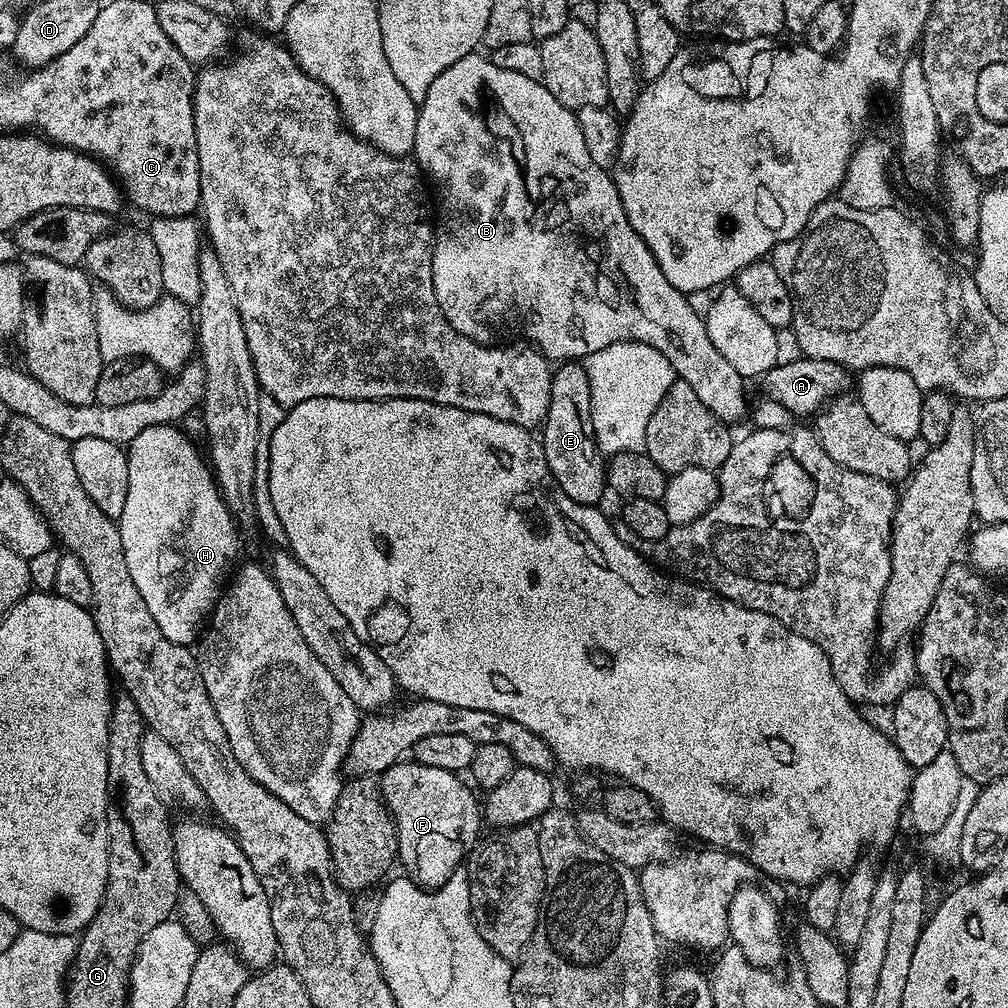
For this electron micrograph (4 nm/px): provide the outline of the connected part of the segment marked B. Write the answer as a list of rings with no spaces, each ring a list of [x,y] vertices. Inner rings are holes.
[[[473,54],[473,55],[471,55],[471,56],[467,56],[467,57],[466,57],[466,58],[458,58],[458,59],[457,59],[457,60],[456,60],[456,61],[455,61],[455,62],[454,62],[454,66],[446,66],[446,70],[442,70],[442,74],[438,74],[438,78],[434,78],[434,82],[430,82],[430,90],[426,90],[426,98],[425,98],[425,99],[424,99],[424,101],[422,101],[422,103],[421,103],[421,104],[419,104],[419,106],[418,106],[418,130],[417,130],[417,131],[416,131],[416,146],[415,146],[415,149],[414,149],[414,159],[415,159],[415,161],[416,161],[416,163],[417,163],[417,164],[419,164],[419,165],[420,165],[420,167],[421,167],[421,169],[422,169],[422,172],[423,172],[423,175],[424,175],[424,176],[425,176],[425,177],[427,177],[427,179],[428,179],[428,180],[429,180],[429,181],[430,181],[430,184],[431,184],[431,187],[432,187],[432,188],[433,188],[433,189],[434,189],[434,192],[435,192],[435,188],[434,188],[434,187],[436,187],[436,192],[437,192],[437,194],[438,194],[438,195],[440,195],[440,220],[439,220],[439,216],[438,216],[438,219],[437,219],[437,220],[436,220],[436,221],[435,221],[435,224],[434,224],[434,243],[433,243],[433,245],[432,245],[432,281],[433,281],[433,282],[434,282],[434,294],[435,294],[435,295],[436,295],[436,301],[437,301],[437,302],[438,302],[438,306],[439,306],[439,307],[440,307],[440,309],[441,309],[441,310],[442,310],[442,314],[443,314],[443,315],[444,315],[444,317],[445,317],[445,318],[446,318],[446,322],[450,322],[450,326],[454,326],[454,330],[458,330],[458,334],[462,334],[462,335],[463,335],[463,336],[465,336],[465,337],[466,337],[466,338],[470,338],[470,339],[471,339],[471,340],[473,340],[473,341],[474,341],[474,342],[478,342],[478,343],[479,343],[479,344],[486,344],[486,345],[491,345],[491,344],[492,344],[492,343],[493,343],[493,340],[492,340],[492,328],[497,328],[497,330],[498,330],[498,331],[500,331],[500,332],[504,332],[504,331],[506,331],[506,330],[507,330],[507,328],[509,328],[509,330],[510,330],[510,331],[512,331],[512,332],[517,332],[517,334],[518,334],[518,335],[520,335],[520,336],[525,336],[525,338],[526,338],[526,339],[528,339],[528,340],[525,340],[525,341],[527,341],[527,343],[528,343],[528,344],[529,344],[529,345],[532,345],[532,346],[535,346],[535,347],[537,347],[537,348],[539,348],[539,349],[540,349],[540,351],[541,351],[541,352],[543,352],[543,353],[544,353],[544,355],[545,355],[545,356],[547,356],[547,357],[548,357],[548,359],[549,359],[549,361],[552,361],[552,362],[572,362],[572,361],[575,361],[575,360],[576,360],[576,359],[577,359],[577,358],[587,358],[587,356],[589,356],[589,355],[590,355],[590,354],[594,354],[594,353],[595,353],[595,352],[597,352],[597,351],[598,351],[598,350],[602,350],[602,349],[603,349],[603,348],[605,348],[605,347],[606,347],[606,346],[616,346],[616,344],[617,344],[617,343],[618,343],[618,342],[626,342],[626,341],[627,341],[627,340],[637,340],[637,341],[638,341],[638,342],[642,342],[642,343],[643,343],[643,344],[649,344],[649,345],[650,345],[650,346],[654,346],[654,347],[655,347],[655,348],[656,348],[656,349],[657,349],[657,350],[658,350],[658,351],[659,351],[659,352],[661,352],[661,353],[662,353],[662,355],[663,355],[663,356],[665,356],[665,358],[666,358],[666,359],[668,359],[668,361],[669,361],[669,362],[670,362],[670,366],[671,366],[671,367],[672,367],[672,369],[674,369],[674,371],[676,371],[676,374],[677,374],[677,377],[679,377],[679,379],[681,379],[681,380],[685,380],[685,381],[686,381],[686,382],[690,382],[690,386],[694,386],[694,394],[698,394],[698,398],[699,398],[699,399],[700,399],[700,400],[701,400],[701,402],[703,402],[703,404],[704,404],[704,405],[706,405],[706,410],[710,410],[710,411],[711,411],[711,412],[713,412],[713,414],[715,414],[715,415],[716,415],[716,416],[717,416],[717,418],[719,418],[719,419],[720,419],[720,420],[723,420],[723,421],[724,421],[724,423],[725,423],[725,424],[727,424],[727,425],[729,425],[729,426],[732,426],[732,425],[735,425],[735,424],[734,424],[734,422],[735,422],[735,420],[740,420],[740,419],[742,419],[742,418],[743,418],[743,416],[744,416],[744,419],[745,419],[745,416],[746,416],[746,413],[747,413],[747,412],[748,412],[748,411],[749,411],[749,408],[750,408],[750,404],[747,404],[747,402],[746,402],[746,401],[744,401],[744,384],[745,384],[745,381],[744,381],[744,380],[743,380],[743,379],[742,379],[742,378],[741,378],[741,377],[740,377],[740,375],[739,375],[739,374],[738,374],[738,370],[734,370],[734,366],[730,366],[730,362],[726,362],[726,358],[722,358],[722,354],[718,354],[718,350],[714,350],[714,342],[710,342],[710,338],[709,338],[709,337],[708,337],[708,335],[707,335],[707,334],[706,334],[706,330],[705,330],[705,329],[704,329],[704,316],[703,316],[703,315],[701,315],[701,313],[698,313],[698,312],[695,312],[695,311],[694,311],[694,310],[693,310],[693,309],[692,309],[692,308],[691,308],[691,307],[690,307],[690,305],[688,305],[688,298],[687,298],[687,295],[685,295],[685,293],[683,293],[683,292],[679,292],[679,290],[678,290],[678,289],[676,289],[676,288],[675,288],[675,287],[674,287],[674,286],[670,286],[670,282],[666,282],[666,274],[662,274],[662,270],[661,270],[661,269],[660,269],[660,267],[659,267],[659,266],[658,266],[658,262],[657,262],[657,261],[656,261],[656,259],[655,259],[655,258],[654,258],[654,254],[650,254],[650,250],[649,250],[649,249],[648,249],[648,247],[647,247],[647,246],[646,246],[646,242],[645,242],[645,241],[644,241],[644,239],[643,239],[643,238],[642,238],[642,237],[641,237],[641,236],[640,236],[640,235],[639,235],[639,234],[638,234],[638,233],[637,233],[637,232],[636,232],[636,231],[635,231],[635,230],[634,230],[634,226],[630,226],[630,218],[626,218],[626,210],[625,210],[625,209],[624,209],[624,207],[623,207],[623,206],[622,206],[622,202],[621,202],[621,201],[620,201],[620,195],[619,195],[619,194],[618,194],[618,190],[617,190],[617,189],[616,189],[616,184],[615,184],[615,183],[614,183],[614,182],[613,182],[613,180],[612,180],[612,178],[611,178],[611,175],[609,175],[609,173],[608,173],[608,172],[607,172],[607,171],[606,171],[606,169],[605,169],[605,168],[603,168],[603,167],[602,167],[602,166],[598,166],[598,162],[594,162],[594,158],[590,158],[590,153],[589,153],[589,152],[587,152],[587,151],[586,151],[586,142],[582,142],[582,129],[581,129],[581,128],[579,128],[579,127],[578,127],[578,122],[577,122],[577,121],[576,121],[576,114],[575,114],[575,111],[573,111],[573,109],[571,109],[571,108],[567,108],[567,107],[566,107],[566,106],[562,106],[562,102],[558,102],[558,98],[554,98],[554,94],[550,94],[550,90],[546,90],[546,86],[545,86],[545,85],[544,85],[544,83],[542,83],[542,82],[541,82],[541,81],[539,81],[539,80],[535,80],[535,79],[534,79],[534,78],[526,78],[526,77],[524,77],[524,76],[523,76],[523,74],[514,74],[514,70],[502,70],[502,66],[494,66],[494,62],[493,62],[493,61],[492,61],[492,59],[491,59],[491,58],[489,58],[489,57],[488,57],[488,56],[487,56],[487,55],[484,55],[484,56],[480,56],[480,55],[481,55],[481,54]]]

